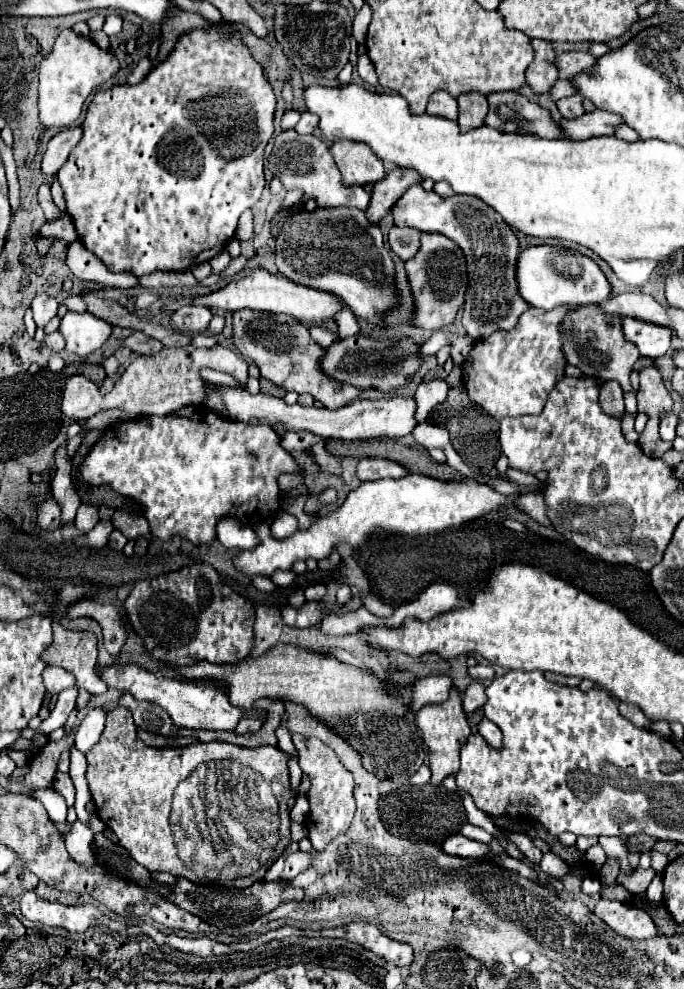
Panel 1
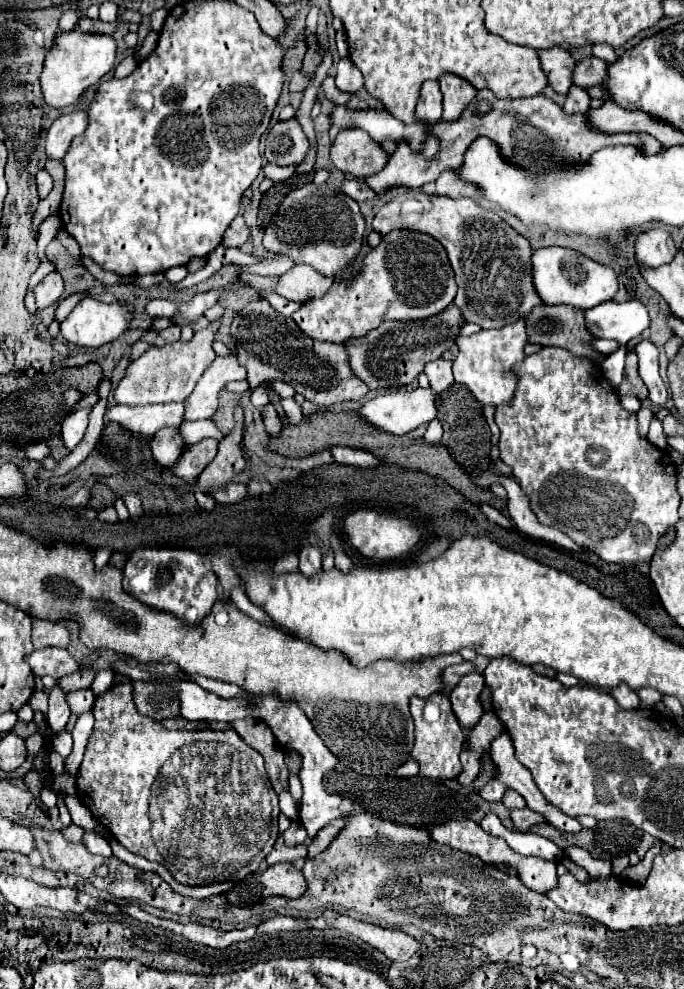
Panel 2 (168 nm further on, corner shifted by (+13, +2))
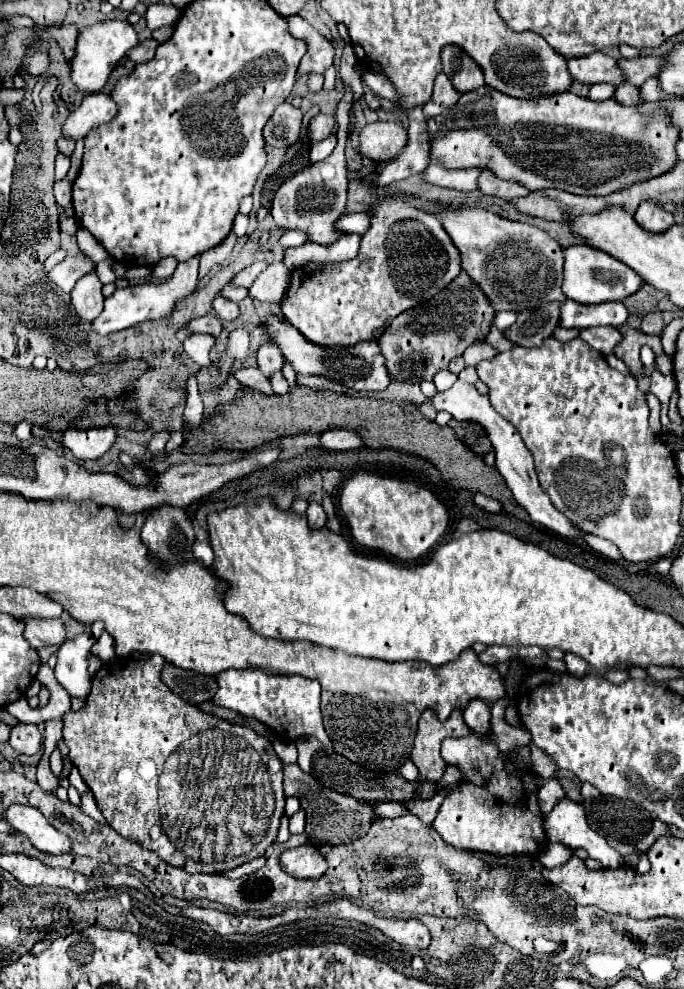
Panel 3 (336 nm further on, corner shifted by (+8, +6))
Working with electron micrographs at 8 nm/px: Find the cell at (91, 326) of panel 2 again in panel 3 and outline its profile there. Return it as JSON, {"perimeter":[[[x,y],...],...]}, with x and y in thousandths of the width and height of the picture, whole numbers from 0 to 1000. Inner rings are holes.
{"perimeter":[[[285,259],[279,263],[270,263],[270,265],[262,265],[256,277],[238,287],[209,287],[209,289],[186,289],[186,291],[168,293],[159,301],[154,301],[151,315],[133,326],[133,332],[142,338],[156,340],[162,336],[192,332],[192,330],[197,330],[203,326],[212,326],[212,324],[235,324],[235,322],[247,320],[253,309],[262,303],[270,303],[285,293],[285,289],[288,289],[288,269],[291,269],[291,259]]]}

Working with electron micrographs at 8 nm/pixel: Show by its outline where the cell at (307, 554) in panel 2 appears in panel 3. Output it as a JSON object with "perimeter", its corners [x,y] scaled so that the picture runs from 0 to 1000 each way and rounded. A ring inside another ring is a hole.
{"perimeter":[[[452,510],[452,514],[449,514],[449,526],[452,526],[452,532],[455,532],[458,536],[475,534],[478,522],[475,522],[475,518],[472,518],[472,512],[469,512],[469,510]]]}

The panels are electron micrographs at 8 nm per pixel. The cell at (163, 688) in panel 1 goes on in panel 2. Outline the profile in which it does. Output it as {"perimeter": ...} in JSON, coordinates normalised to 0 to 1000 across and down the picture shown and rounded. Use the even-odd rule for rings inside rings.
{"perimeter":[[[213,671],[211,675],[222,679],[225,688],[249,692],[260,700],[260,706],[263,706],[263,712],[266,712],[263,722],[269,726],[275,726],[275,728],[304,728],[304,730],[310,730],[310,728],[339,730],[339,728],[354,728],[354,726],[374,726],[374,728],[383,728],[386,732],[395,734],[398,742],[404,744],[406,752],[415,758],[433,758],[436,762],[442,762],[439,789],[442,789],[444,805],[439,809],[439,831],[450,839],[453,847],[459,847],[468,837],[474,837],[477,833],[482,833],[485,829],[500,825],[500,807],[494,803],[480,803],[474,799],[474,783],[488,779],[494,768],[477,756],[471,746],[459,740],[453,728],[447,726],[447,722],[442,720],[436,710],[430,710],[430,708],[415,710],[404,700],[395,700],[389,704],[371,704],[371,702],[357,700],[345,706],[322,706],[322,704],[298,698],[287,690],[272,690],[269,679],[263,675],[257,675],[257,671]]]}

